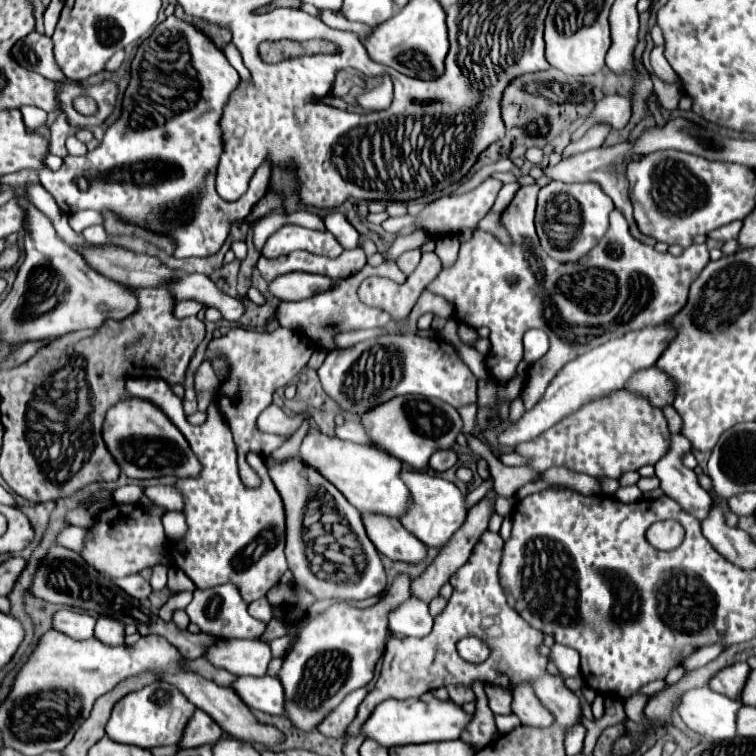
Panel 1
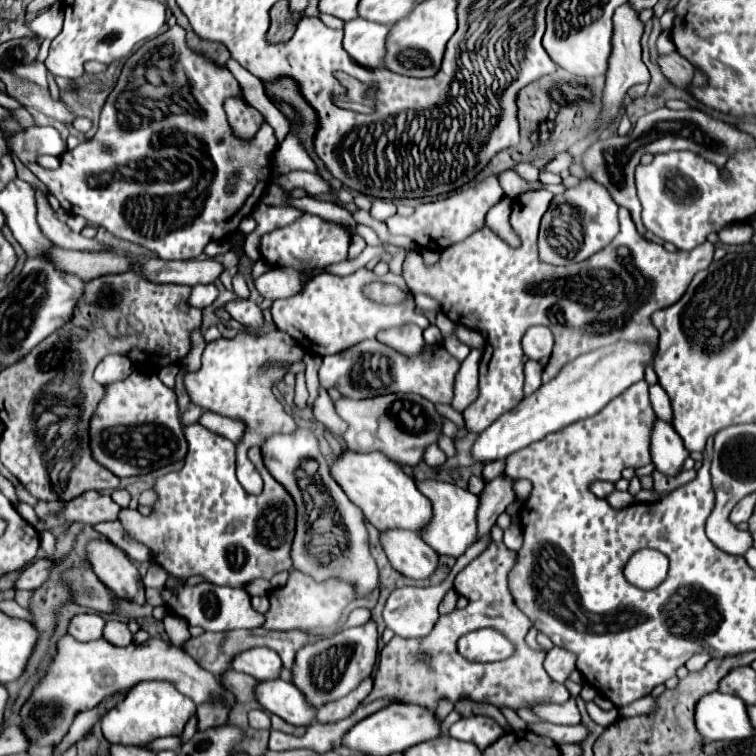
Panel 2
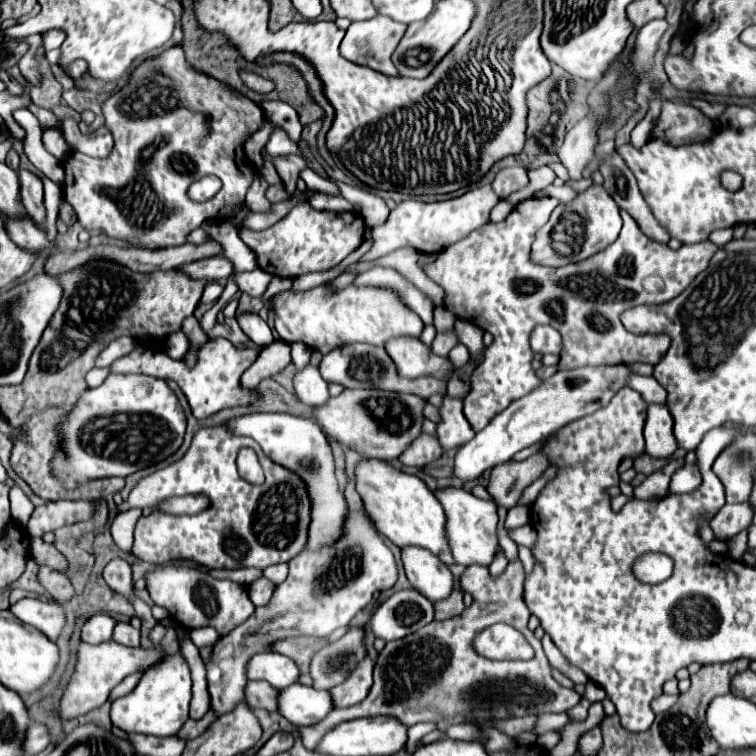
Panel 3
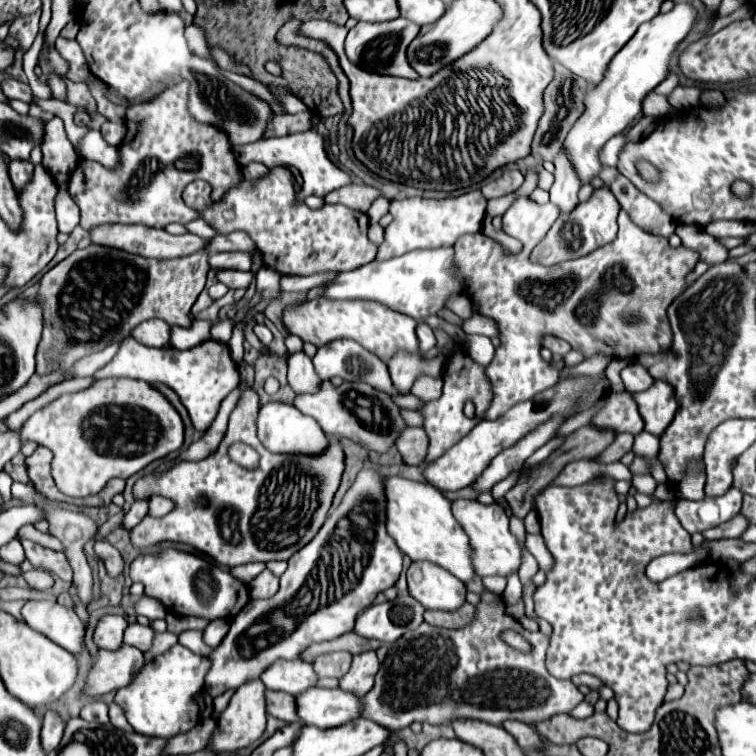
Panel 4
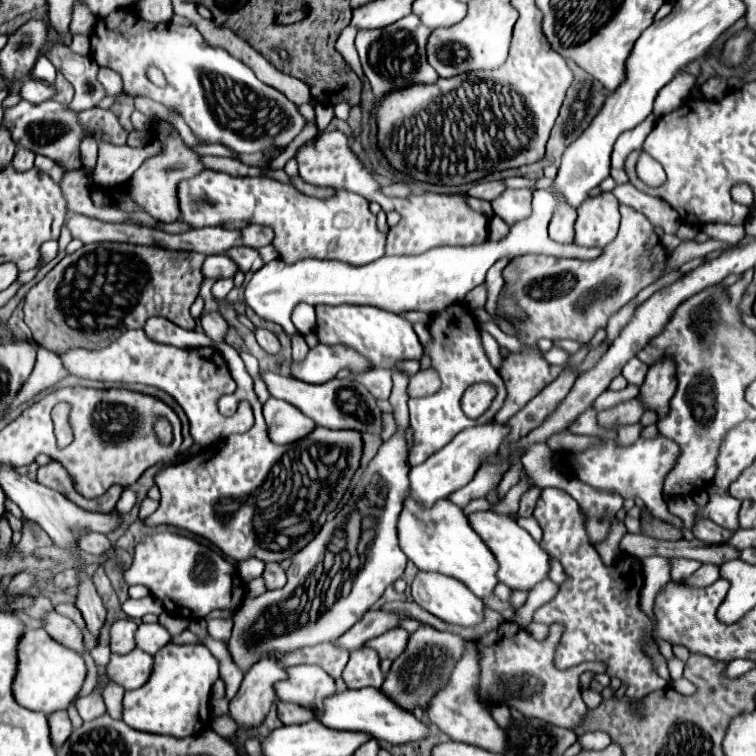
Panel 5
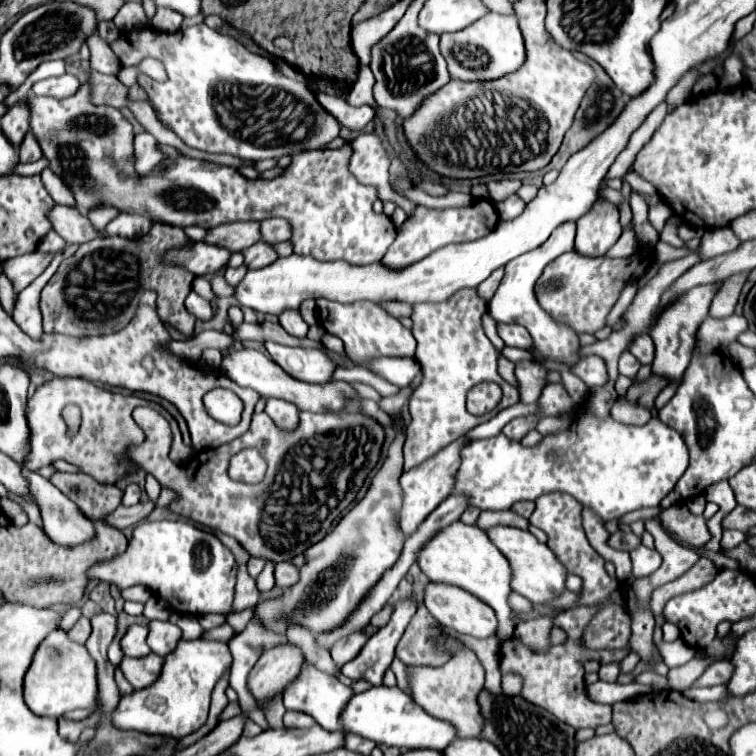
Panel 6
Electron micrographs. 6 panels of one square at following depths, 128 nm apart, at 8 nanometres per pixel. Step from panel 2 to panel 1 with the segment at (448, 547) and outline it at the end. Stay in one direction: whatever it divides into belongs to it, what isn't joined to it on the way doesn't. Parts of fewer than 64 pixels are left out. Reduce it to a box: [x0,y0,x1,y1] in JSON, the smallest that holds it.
[402,472,468,548]

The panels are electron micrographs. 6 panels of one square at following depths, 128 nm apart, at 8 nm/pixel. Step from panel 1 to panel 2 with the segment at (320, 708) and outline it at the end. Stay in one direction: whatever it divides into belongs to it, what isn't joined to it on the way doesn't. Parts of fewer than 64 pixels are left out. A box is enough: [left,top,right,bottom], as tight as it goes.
[294,620,378,708]

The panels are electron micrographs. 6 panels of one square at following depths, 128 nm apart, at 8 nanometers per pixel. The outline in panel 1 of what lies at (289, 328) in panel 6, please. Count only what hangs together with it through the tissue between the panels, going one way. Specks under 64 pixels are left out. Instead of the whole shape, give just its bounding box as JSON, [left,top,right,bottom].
[334,422,368,444]

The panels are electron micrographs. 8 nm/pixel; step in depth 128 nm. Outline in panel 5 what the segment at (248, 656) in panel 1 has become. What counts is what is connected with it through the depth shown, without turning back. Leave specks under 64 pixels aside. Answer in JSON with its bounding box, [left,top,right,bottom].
[276,664,336,716]

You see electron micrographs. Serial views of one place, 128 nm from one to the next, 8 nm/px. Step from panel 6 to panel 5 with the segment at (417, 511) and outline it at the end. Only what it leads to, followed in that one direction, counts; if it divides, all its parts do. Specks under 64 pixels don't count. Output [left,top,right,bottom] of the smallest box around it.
[410,422,506,508]

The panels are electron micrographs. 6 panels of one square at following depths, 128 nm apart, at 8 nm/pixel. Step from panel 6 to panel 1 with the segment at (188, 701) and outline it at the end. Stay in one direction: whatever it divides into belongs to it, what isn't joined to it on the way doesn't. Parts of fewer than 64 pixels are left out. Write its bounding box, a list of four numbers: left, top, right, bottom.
[106,682,196,748]

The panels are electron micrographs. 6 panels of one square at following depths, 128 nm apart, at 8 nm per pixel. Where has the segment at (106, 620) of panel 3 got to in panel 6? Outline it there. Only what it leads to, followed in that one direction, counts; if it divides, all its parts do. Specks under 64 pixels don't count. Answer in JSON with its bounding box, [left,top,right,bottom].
[122,626,152,658]

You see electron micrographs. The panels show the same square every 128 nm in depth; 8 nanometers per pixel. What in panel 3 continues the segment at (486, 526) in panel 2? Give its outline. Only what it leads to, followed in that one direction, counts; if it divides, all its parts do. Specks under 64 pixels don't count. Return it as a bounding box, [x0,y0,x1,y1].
[488,452,550,508]

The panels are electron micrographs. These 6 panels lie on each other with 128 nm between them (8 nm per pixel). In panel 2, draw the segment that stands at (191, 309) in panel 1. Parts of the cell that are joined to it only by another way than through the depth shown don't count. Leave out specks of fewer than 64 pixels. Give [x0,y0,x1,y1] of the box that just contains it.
[188,284,218,308]

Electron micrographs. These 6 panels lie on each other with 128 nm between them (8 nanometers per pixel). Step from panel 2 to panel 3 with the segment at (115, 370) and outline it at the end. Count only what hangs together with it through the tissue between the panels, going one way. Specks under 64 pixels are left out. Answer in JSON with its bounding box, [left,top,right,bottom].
[84,368,110,388]

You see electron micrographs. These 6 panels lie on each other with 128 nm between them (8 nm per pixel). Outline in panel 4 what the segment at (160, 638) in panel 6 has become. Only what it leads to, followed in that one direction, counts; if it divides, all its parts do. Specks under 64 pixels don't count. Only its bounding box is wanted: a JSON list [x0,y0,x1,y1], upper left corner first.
[124,624,156,652]

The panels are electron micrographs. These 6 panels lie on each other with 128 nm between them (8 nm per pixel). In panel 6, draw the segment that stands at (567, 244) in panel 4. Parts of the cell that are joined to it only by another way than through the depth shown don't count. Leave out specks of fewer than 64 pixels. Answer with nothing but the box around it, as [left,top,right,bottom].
[576,202,622,256]

